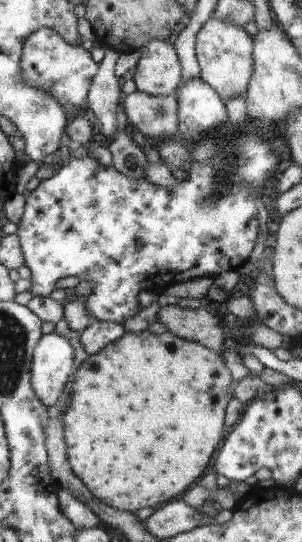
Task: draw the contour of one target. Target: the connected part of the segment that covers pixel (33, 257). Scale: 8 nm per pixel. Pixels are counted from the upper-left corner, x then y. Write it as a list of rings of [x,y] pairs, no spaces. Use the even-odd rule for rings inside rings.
[[[252,123],[245,128],[236,127],[232,133],[202,133],[196,143],[189,143],[191,149],[190,163],[188,163],[188,177],[184,181],[177,180],[172,189],[165,190],[164,187],[154,185],[144,179],[128,179],[124,173],[120,173],[115,167],[104,167],[96,158],[90,154],[83,157],[72,157],[62,164],[58,173],[52,175],[49,179],[39,180],[38,186],[28,193],[26,198],[26,207],[20,217],[16,234],[20,237],[21,249],[25,255],[25,265],[31,271],[32,286],[28,291],[34,296],[48,297],[57,281],[64,277],[80,277],[84,275],[88,283],[92,283],[92,293],[86,299],[85,305],[92,319],[97,321],[110,321],[123,325],[130,317],[134,317],[138,312],[138,293],[140,291],[153,291],[160,293],[169,285],[174,283],[184,283],[191,279],[200,279],[200,277],[218,276],[224,271],[244,270],[247,268],[247,261],[254,249],[256,239],[258,239],[259,224],[257,220],[258,207],[256,207],[256,197],[261,195],[268,179],[274,175],[276,167],[279,164],[279,158],[276,152],[270,147],[267,137],[262,135],[258,125]]]

